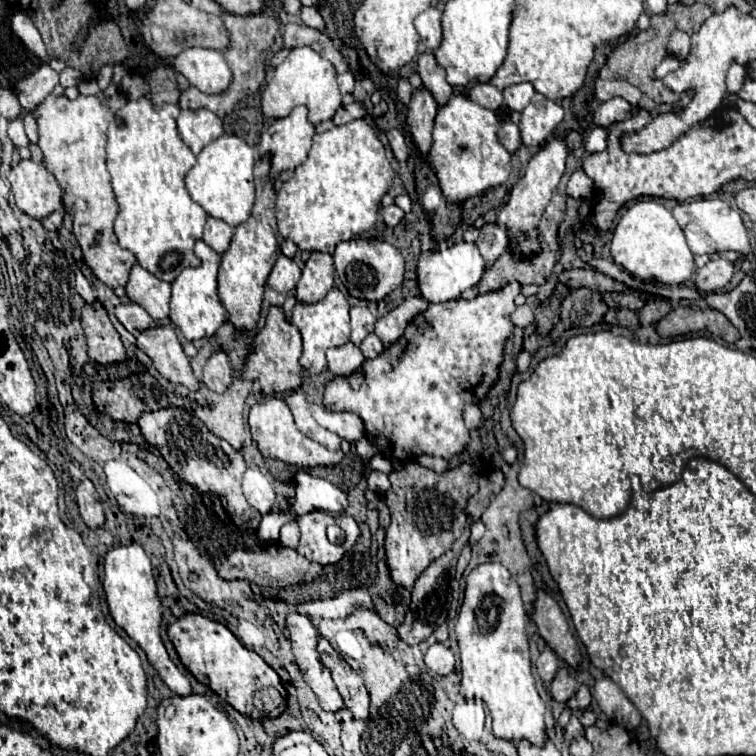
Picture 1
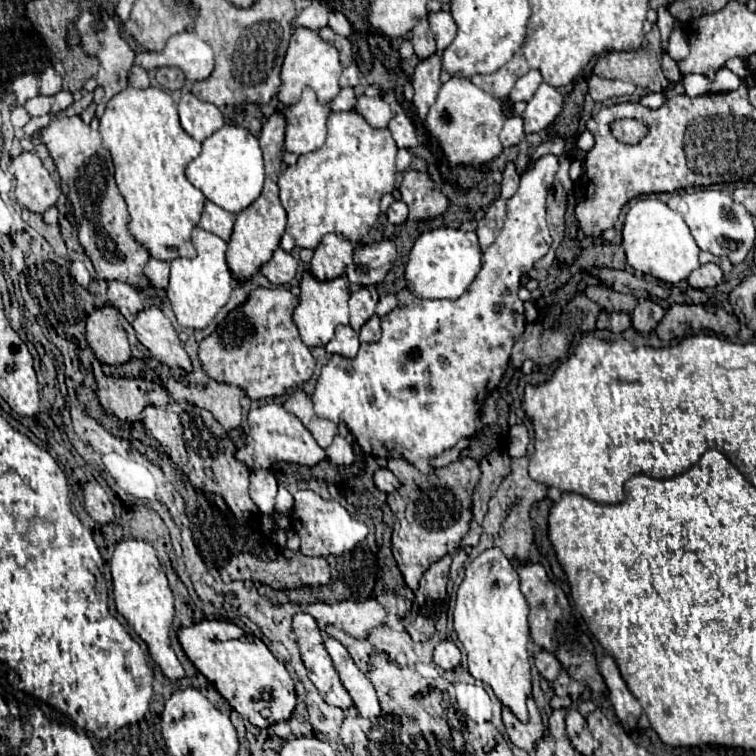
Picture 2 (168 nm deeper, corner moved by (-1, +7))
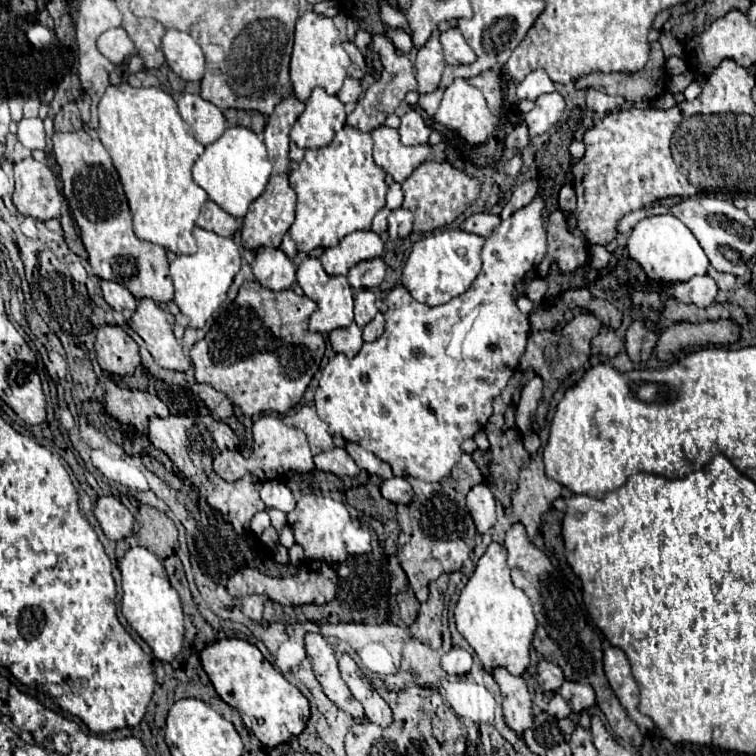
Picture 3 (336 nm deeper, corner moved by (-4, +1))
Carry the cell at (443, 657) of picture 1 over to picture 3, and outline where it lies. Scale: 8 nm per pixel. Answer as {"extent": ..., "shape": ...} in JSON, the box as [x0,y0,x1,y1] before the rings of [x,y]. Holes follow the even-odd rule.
{"extent":[441,647,473,675],"shape":[[[453,647],[449,653],[441,657],[441,667],[449,675],[465,675],[471,671],[471,665],[473,665],[473,657],[459,647]]]}

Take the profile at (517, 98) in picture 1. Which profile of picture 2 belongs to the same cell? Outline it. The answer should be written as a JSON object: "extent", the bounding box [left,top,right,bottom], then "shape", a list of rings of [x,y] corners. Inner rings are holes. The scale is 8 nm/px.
{"extent":[510,69,542,101],"shape":[[[536,69],[528,71],[526,75],[522,75],[516,81],[516,85],[514,85],[512,93],[510,93],[510,99],[512,101],[530,101],[530,97],[536,93],[536,89],[540,87],[540,83],[542,83],[540,73]]]}

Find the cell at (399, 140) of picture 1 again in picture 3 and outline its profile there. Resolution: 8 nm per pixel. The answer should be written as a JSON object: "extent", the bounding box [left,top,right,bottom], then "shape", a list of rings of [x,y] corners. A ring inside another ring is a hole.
{"extent":[399,109,431,145],"shape":[[[411,109],[409,113],[401,117],[399,135],[401,135],[403,145],[421,145],[429,141],[431,127],[425,123],[425,119],[415,109]]]}

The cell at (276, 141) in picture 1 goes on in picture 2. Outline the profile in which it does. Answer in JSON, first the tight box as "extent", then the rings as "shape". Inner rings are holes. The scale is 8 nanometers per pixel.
{"extent":[284,89,330,155],"shape":[[[304,89],[302,99],[290,107],[284,107],[286,117],[286,141],[284,149],[294,155],[312,153],[324,145],[326,119],[330,115],[328,105],[320,105],[312,89]]]}

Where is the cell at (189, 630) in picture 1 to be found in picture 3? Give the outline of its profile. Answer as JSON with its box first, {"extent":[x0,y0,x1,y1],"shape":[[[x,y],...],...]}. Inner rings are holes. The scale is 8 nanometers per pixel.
{"extent":[201,639,309,747],"shape":[[[223,639],[201,651],[201,663],[219,697],[235,707],[247,729],[265,745],[277,747],[303,733],[309,721],[309,701],[245,639]]]}

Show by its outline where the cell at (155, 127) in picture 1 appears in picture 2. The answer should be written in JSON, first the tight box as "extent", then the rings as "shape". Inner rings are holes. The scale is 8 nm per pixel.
{"extent":[100,87,206,261],"shape":[[[128,87],[114,95],[100,117],[104,147],[112,153],[116,185],[130,213],[130,235],[158,261],[196,255],[190,233],[198,225],[206,197],[184,177],[186,165],[198,157],[200,143],[194,141],[178,121],[178,105],[160,87]]]}

